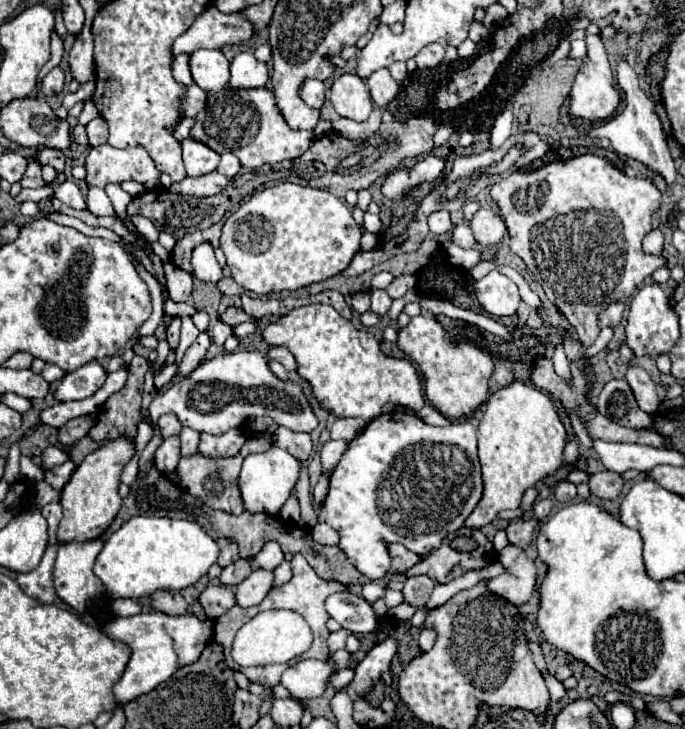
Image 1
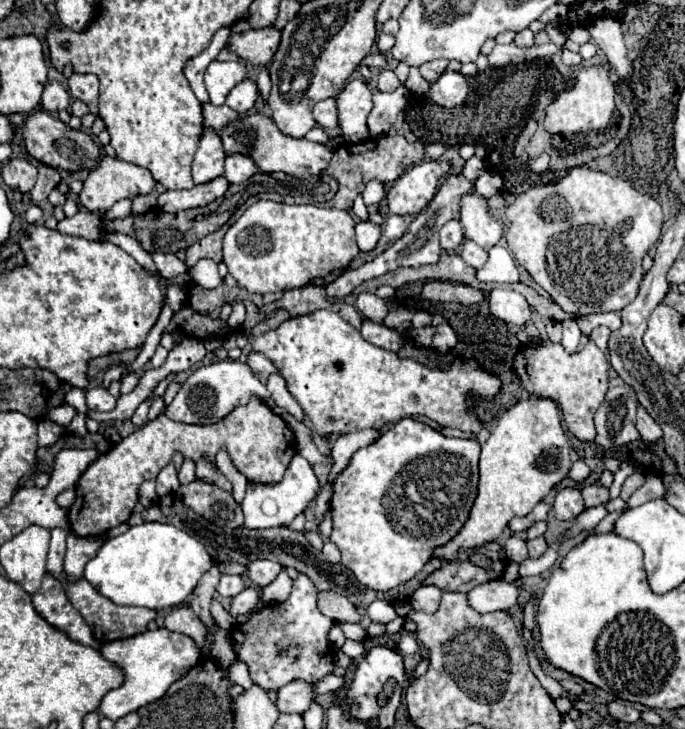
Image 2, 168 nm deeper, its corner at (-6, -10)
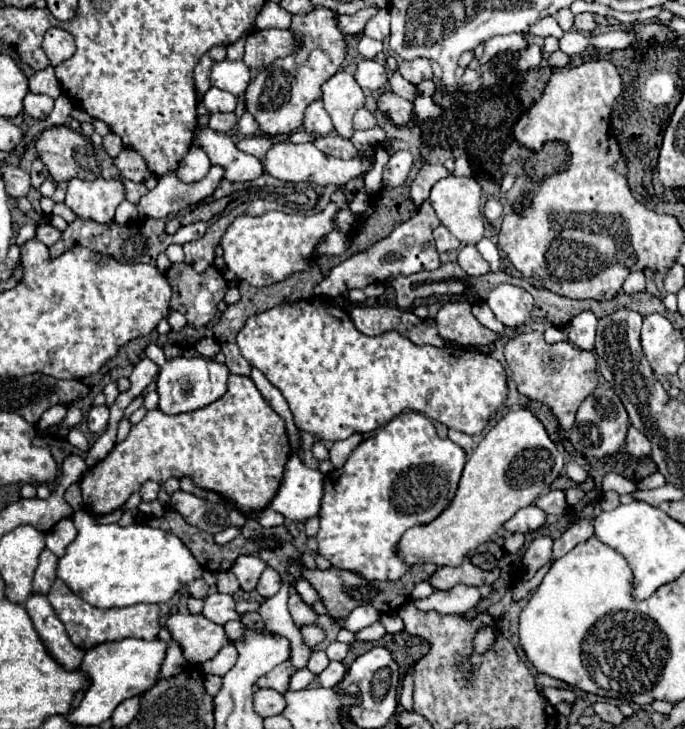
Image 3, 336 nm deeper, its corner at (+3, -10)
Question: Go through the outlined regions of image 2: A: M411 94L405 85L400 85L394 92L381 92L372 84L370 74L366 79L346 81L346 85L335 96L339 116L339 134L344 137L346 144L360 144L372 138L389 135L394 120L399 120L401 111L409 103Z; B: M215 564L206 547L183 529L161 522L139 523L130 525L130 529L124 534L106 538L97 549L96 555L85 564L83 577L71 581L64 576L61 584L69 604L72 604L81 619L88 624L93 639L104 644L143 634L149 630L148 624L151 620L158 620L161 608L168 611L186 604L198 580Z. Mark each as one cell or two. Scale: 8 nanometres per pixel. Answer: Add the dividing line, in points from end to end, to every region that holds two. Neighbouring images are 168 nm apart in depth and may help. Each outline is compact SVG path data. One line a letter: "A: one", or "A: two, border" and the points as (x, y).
A: two, border (365, 80), (372, 98), (372, 107), (366, 117), (367, 130), (371, 136)
B: two, border (82, 577), (102, 595), (115, 603), (150, 607), (158, 613)

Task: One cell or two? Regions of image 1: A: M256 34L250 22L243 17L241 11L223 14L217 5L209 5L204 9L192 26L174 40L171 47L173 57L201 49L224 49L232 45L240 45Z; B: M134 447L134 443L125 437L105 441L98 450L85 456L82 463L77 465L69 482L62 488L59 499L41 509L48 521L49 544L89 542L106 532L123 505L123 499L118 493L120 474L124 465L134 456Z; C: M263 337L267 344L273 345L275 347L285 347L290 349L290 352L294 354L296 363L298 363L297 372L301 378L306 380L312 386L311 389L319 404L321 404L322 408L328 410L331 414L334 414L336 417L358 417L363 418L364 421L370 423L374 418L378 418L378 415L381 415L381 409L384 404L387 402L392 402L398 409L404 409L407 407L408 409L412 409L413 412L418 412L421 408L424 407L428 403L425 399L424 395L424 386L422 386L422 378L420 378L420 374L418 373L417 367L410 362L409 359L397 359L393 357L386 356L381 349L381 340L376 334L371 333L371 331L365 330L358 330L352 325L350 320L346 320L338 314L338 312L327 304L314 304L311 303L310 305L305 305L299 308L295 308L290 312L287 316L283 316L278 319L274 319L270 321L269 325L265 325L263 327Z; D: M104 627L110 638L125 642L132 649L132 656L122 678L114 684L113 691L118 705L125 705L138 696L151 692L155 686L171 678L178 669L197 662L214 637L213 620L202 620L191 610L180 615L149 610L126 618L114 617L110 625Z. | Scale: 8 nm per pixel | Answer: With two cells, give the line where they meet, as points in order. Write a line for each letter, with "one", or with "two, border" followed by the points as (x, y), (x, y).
A: one
B: two, border (59, 498), (62, 516), (55, 531), (57, 543)
C: one
D: one

